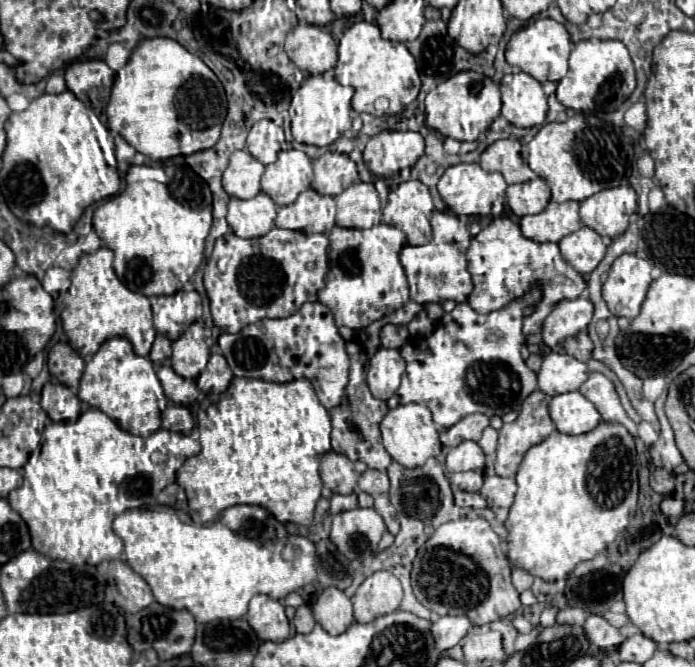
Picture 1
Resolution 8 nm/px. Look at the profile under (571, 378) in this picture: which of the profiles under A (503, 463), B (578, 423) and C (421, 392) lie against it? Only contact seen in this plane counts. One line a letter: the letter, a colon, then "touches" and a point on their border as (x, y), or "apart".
A: touches (542, 392)
B: touches (563, 393)
C: touches (536, 380)

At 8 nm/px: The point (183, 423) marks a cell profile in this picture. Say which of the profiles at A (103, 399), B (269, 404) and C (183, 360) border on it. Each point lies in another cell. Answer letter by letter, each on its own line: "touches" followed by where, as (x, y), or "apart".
A: touches (161, 414)
B: touches (195, 422)
C: apart

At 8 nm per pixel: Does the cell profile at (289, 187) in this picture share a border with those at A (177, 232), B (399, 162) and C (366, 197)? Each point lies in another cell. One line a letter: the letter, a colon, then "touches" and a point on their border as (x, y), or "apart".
A: apart
B: apart
C: apart

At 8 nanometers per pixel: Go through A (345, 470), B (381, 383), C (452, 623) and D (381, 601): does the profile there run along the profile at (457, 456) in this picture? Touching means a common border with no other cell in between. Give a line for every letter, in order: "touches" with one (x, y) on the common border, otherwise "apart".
A: apart
B: apart
C: apart
D: apart

